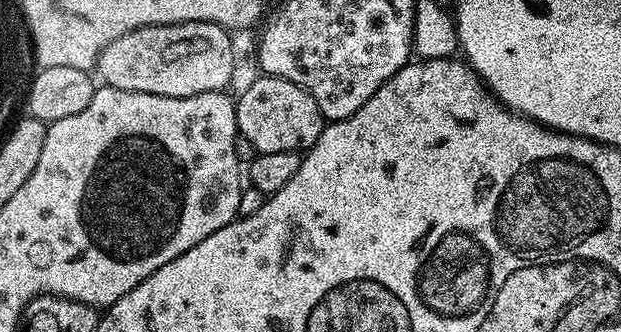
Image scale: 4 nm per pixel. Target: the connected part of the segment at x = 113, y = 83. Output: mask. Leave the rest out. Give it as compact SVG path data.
M190 21L189 23L167 23L157 27L139 27L115 39L96 60L95 70L105 84L123 91L150 93L162 97L194 97L198 93L224 91L236 71L236 55L232 52L232 39L227 30L217 23Z

